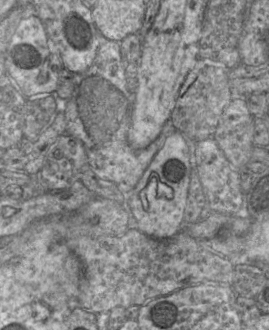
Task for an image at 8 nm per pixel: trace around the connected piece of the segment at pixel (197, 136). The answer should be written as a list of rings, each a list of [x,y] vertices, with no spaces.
[[[198,58],[187,74],[170,117],[175,129],[187,139],[197,142],[213,137],[224,110],[235,96],[228,72],[220,61]]]

